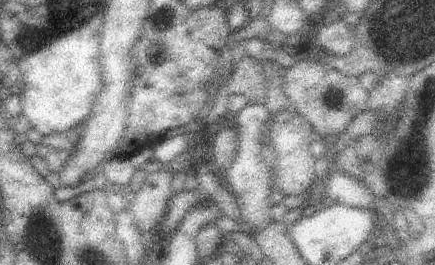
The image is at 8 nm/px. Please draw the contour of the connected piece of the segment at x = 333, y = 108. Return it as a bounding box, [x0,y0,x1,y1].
[283,54,368,138]

